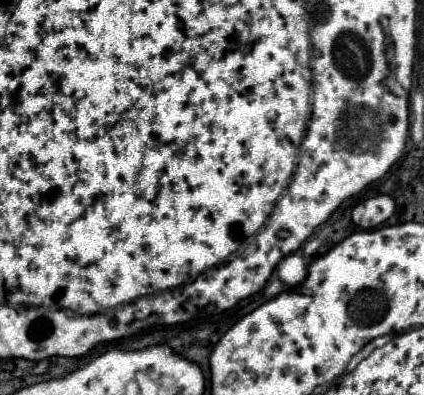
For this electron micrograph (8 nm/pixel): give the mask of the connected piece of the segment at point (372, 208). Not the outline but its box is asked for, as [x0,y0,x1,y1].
[353,195,395,229]

